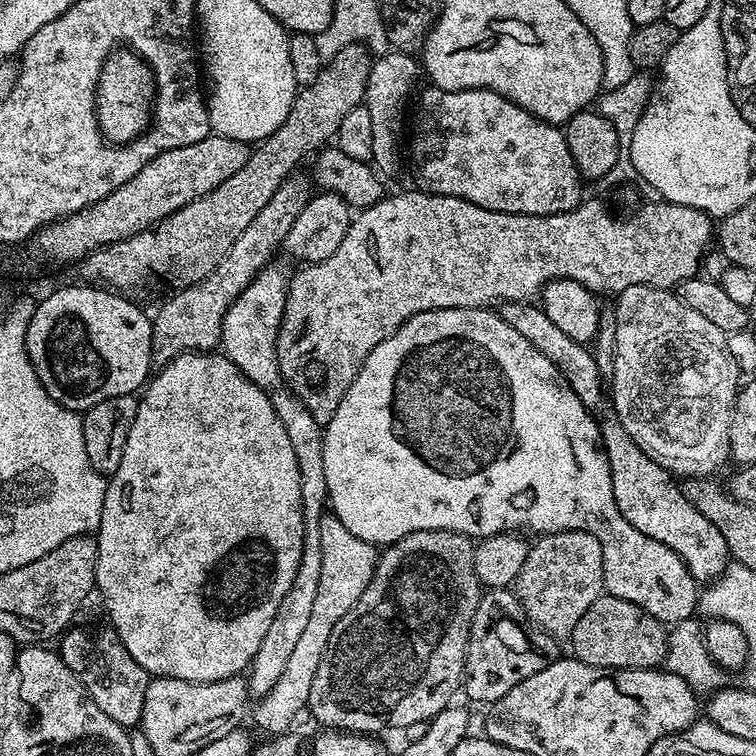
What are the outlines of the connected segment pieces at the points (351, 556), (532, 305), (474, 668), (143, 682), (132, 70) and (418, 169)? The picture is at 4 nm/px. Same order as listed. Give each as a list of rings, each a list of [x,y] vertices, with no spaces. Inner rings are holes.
[[[325,514],[320,517],[320,537],[322,538],[322,579],[318,581],[318,594],[314,597],[314,606],[307,625],[281,677],[266,695],[259,697],[256,708],[256,724],[264,734],[279,734],[293,727],[296,715],[308,707],[310,686],[314,683],[314,673],[318,671],[318,662],[322,662],[322,654],[326,654],[328,643],[332,637],[334,626],[342,622],[342,618],[362,598],[362,590],[370,586],[370,578],[376,572],[378,559],[377,545],[364,542],[355,534],[350,534],[338,517]]]
[[[509,300],[501,303],[498,315],[522,338],[534,346],[540,354],[546,354],[550,362],[560,372],[560,377],[578,394],[578,398],[596,417],[600,425],[600,439],[604,441],[604,453],[610,462],[610,482],[614,486],[614,502],[618,502],[618,510],[634,530],[642,530],[646,538],[655,538],[662,542],[662,546],[670,546],[682,562],[686,562],[686,570],[690,570],[692,577],[698,582],[712,582],[723,573],[730,563],[726,538],[706,518],[706,514],[698,511],[686,498],[683,487],[677,477],[667,472],[620,424],[616,407],[612,404],[612,397],[606,391],[606,381],[600,376],[593,351],[585,344],[575,342],[557,326],[550,318],[546,318],[543,307],[539,303],[527,300]]]
[[[511,587],[487,589],[480,597],[478,610],[474,610],[474,622],[470,626],[462,681],[463,695],[468,695],[483,706],[495,704],[510,694],[518,682],[526,682],[530,674],[538,674],[538,670],[546,670],[546,666],[561,659],[562,652],[556,644],[559,644],[557,637],[549,632],[538,635],[537,629],[529,625],[524,607]]]
[[[111,627],[75,628],[65,631],[59,637],[60,657],[80,677],[84,689],[96,705],[122,727],[135,729],[142,718],[142,704],[146,702],[146,686],[150,679],[148,672],[138,666],[134,658],[130,658],[130,650],[122,646],[118,634]]]
[[[129,48],[113,51],[104,61],[96,86],[96,117],[101,135],[115,144],[125,144],[143,135],[152,118],[154,101],[155,80],[148,64]]]
[[[431,86],[425,88],[416,108],[416,121],[410,124],[412,172],[423,191],[433,192],[435,196],[462,198],[486,210],[523,216],[556,216],[582,203],[582,177],[563,131],[557,125],[544,123],[489,88],[457,92]]]

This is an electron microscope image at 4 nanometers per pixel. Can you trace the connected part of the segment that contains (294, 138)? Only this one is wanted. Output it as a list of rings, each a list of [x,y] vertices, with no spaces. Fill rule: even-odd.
[[[365,43],[344,46],[334,58],[326,61],[318,78],[314,78],[314,82],[303,85],[297,91],[294,102],[290,106],[290,114],[286,114],[286,122],[282,122],[282,126],[278,126],[274,134],[270,134],[252,148],[252,156],[246,162],[246,166],[238,170],[238,174],[230,174],[230,178],[226,178],[222,186],[214,186],[210,194],[182,206],[182,210],[170,214],[165,220],[158,221],[145,232],[140,232],[128,240],[116,241],[85,256],[78,264],[81,274],[88,279],[85,281],[99,282],[116,290],[128,290],[124,288],[136,288],[139,284],[154,279],[155,276],[161,276],[168,284],[176,284],[172,286],[187,286],[206,278],[206,274],[210,274],[210,270],[214,270],[214,266],[222,262],[226,250],[234,246],[238,234],[242,234],[242,230],[246,230],[246,226],[254,222],[258,210],[262,210],[262,206],[266,206],[266,202],[274,198],[274,190],[278,190],[278,186],[282,186],[285,178],[297,171],[299,164],[296,163],[307,152],[312,154],[325,147],[326,142],[335,137],[338,126],[342,126],[342,118],[346,118],[346,114],[350,114],[354,106],[365,103],[367,78],[374,59],[373,53],[368,52],[371,51],[369,45]]]

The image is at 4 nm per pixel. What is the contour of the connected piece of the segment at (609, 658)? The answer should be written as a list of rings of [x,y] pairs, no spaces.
[[[607,592],[601,594],[593,606],[582,614],[568,642],[572,644],[571,653],[575,659],[590,666],[614,669],[659,667],[665,661],[670,647],[667,629],[660,620],[634,603]]]

